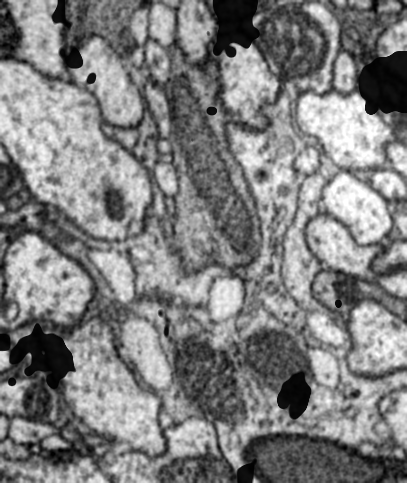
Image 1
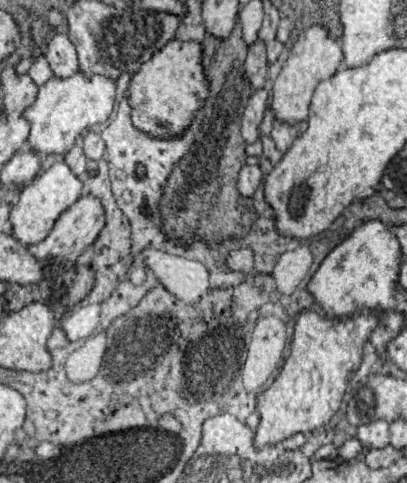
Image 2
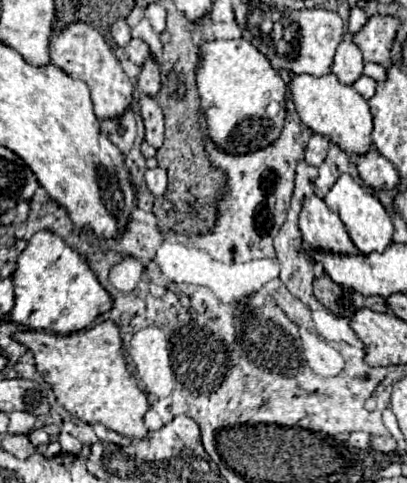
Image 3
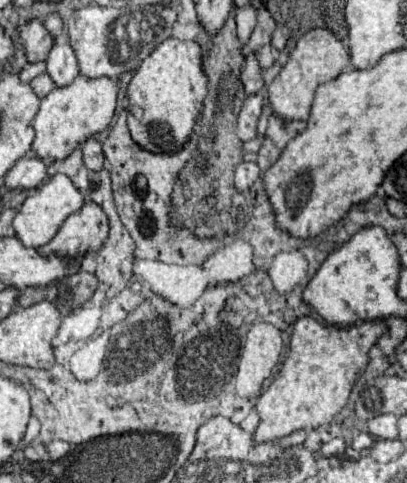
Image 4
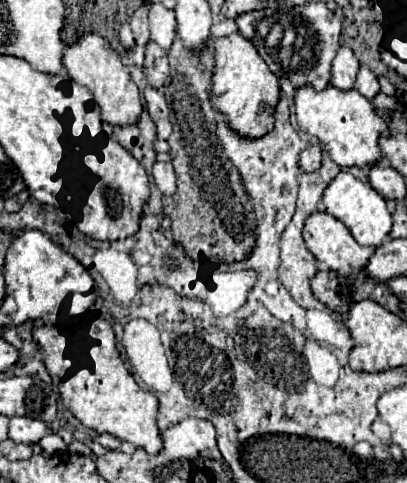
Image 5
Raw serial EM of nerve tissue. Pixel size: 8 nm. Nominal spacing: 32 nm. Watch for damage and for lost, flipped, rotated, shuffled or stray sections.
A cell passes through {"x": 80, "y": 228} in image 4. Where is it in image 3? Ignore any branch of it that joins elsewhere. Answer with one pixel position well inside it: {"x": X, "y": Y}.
{"x": 318, "y": 227}

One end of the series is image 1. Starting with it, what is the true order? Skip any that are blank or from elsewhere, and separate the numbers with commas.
1, 5, 2, 4, 3

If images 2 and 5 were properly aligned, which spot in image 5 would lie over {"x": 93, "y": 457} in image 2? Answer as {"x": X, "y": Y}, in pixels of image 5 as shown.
{"x": 315, "y": 458}

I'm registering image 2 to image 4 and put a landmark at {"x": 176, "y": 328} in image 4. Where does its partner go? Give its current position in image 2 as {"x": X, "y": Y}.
{"x": 183, "y": 319}

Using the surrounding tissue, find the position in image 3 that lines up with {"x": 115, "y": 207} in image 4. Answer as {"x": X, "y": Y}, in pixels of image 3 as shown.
{"x": 293, "y": 202}

